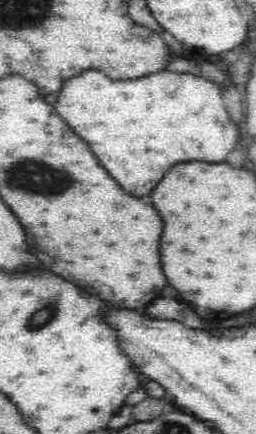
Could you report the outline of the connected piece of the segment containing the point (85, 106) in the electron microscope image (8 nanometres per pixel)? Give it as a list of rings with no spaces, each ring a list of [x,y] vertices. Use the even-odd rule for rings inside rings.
[[[88,70],[62,84],[54,108],[62,120],[66,120],[66,124],[70,124],[70,128],[90,144],[90,150],[98,156],[100,164],[110,172],[110,176],[114,176],[114,180],[118,180],[128,194],[138,198],[148,196],[174,164],[190,160],[210,164],[224,162],[228,152],[234,150],[239,136],[240,124],[234,122],[226,112],[220,86],[191,73],[164,71],[138,80],[116,82],[102,72]]]

